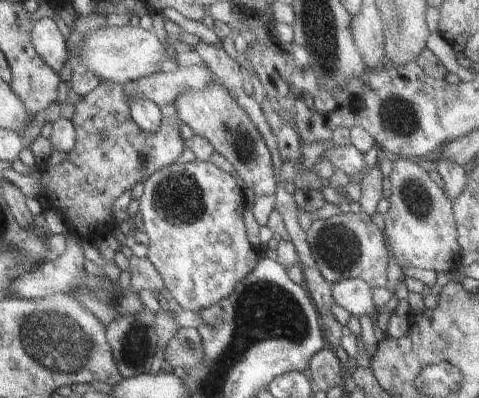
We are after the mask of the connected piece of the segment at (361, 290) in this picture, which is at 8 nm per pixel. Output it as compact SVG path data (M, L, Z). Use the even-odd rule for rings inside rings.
M342 278L331 283L331 298L333 303L347 310L350 315L371 317L377 310L371 302L371 288L359 278Z

